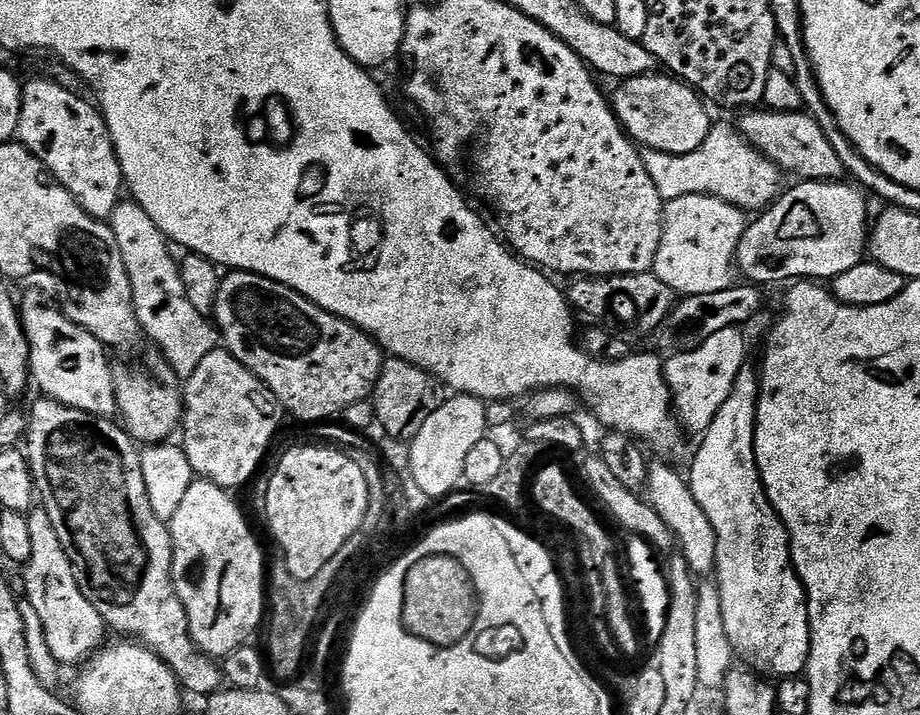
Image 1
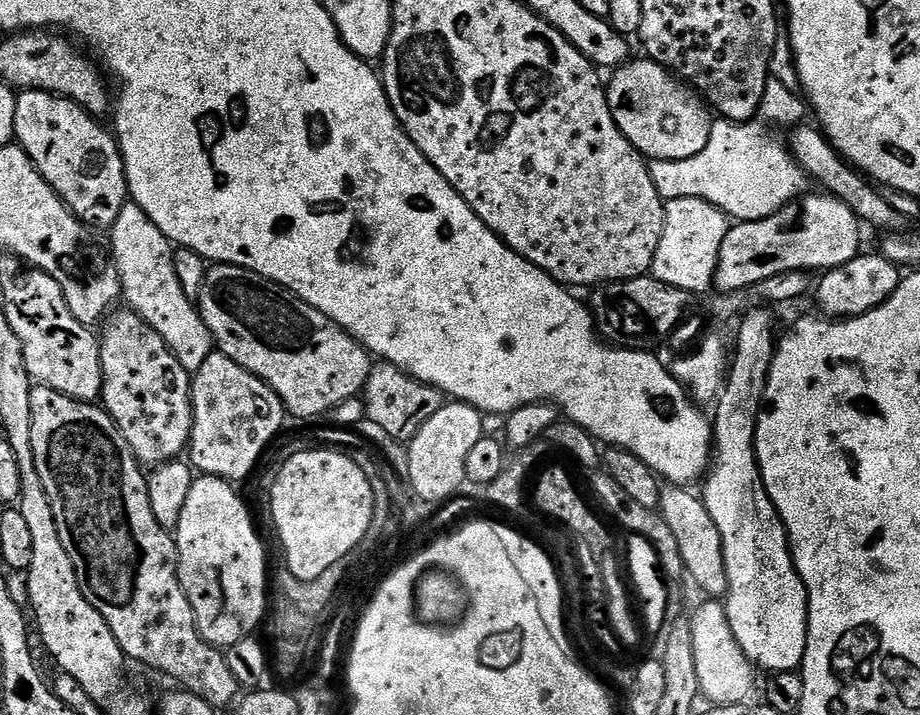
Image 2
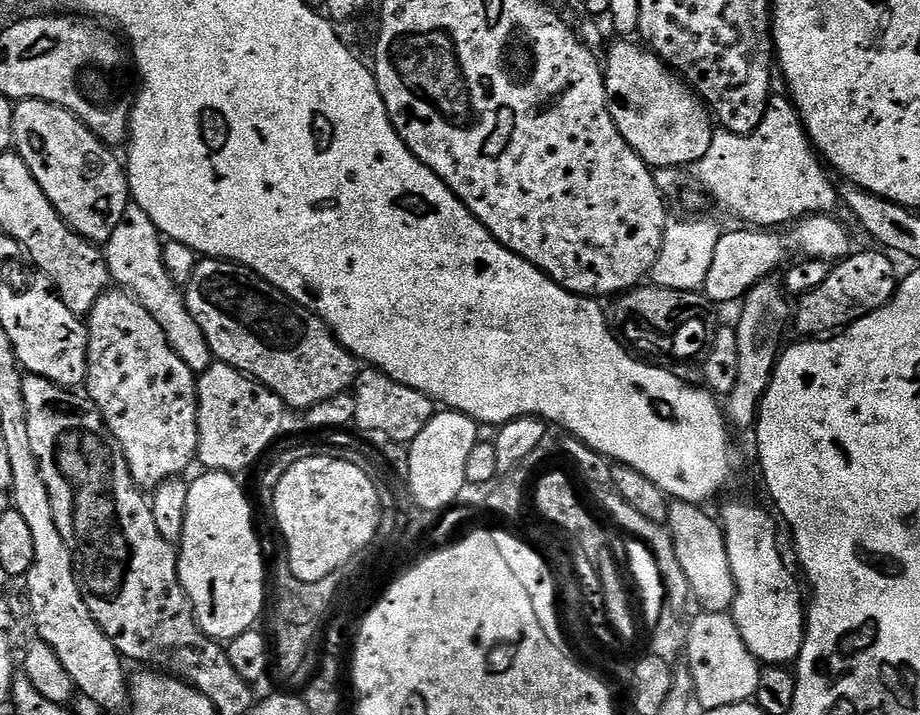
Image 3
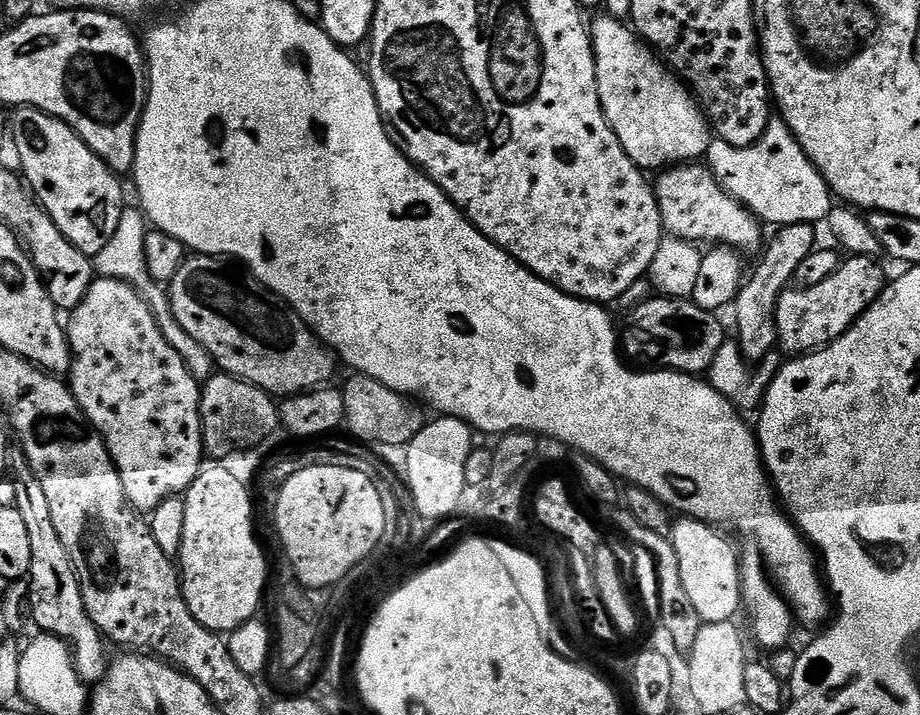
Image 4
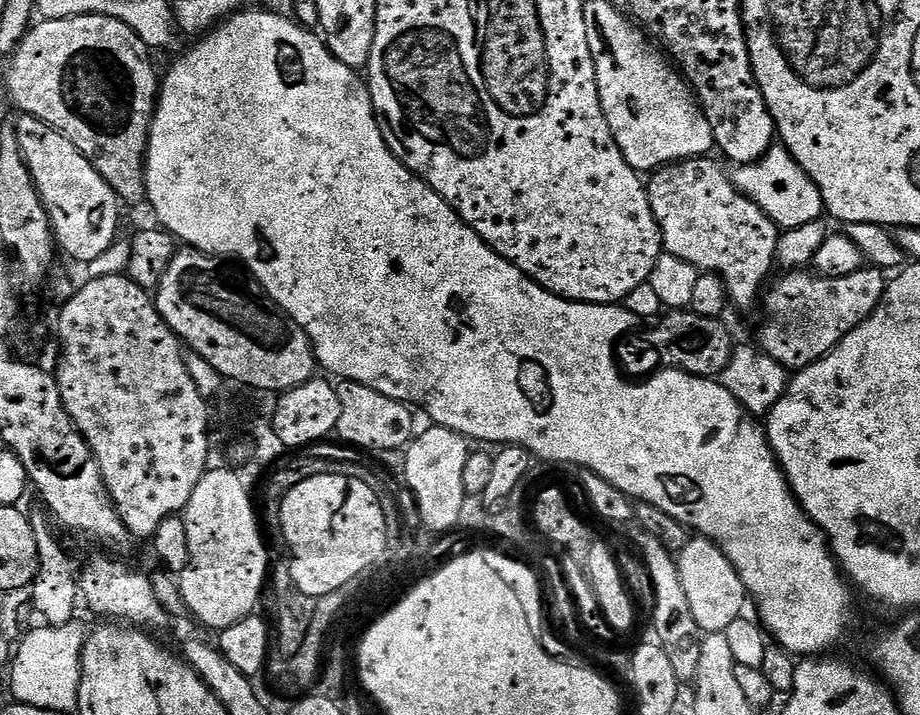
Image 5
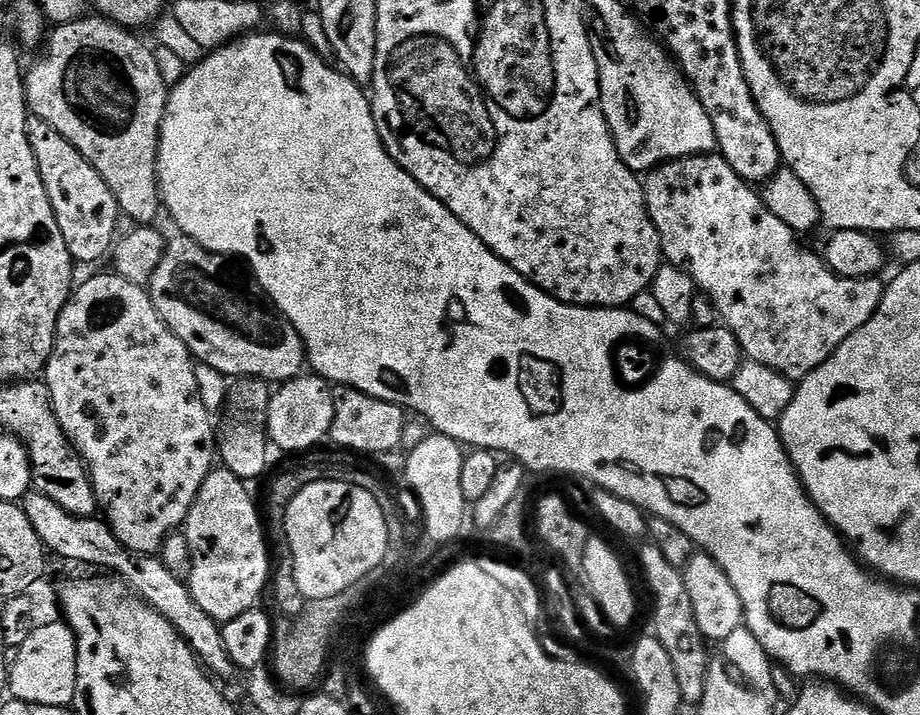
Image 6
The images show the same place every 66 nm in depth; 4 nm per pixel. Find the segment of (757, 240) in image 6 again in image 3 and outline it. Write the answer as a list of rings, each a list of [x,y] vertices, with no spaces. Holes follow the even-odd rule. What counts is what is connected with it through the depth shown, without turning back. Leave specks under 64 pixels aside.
[[[853,251],[833,267],[826,282],[822,282],[818,290],[799,297],[797,304],[800,305],[794,308],[794,328],[796,324],[801,337],[820,338],[825,334],[839,333],[891,300],[898,287],[898,275],[892,265],[893,257],[887,251],[875,251]]]

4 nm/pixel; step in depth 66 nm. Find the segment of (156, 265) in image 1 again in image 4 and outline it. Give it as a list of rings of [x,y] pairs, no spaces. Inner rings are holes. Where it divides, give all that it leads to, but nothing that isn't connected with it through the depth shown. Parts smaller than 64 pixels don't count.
[[[136,206],[125,207],[122,218],[118,222],[118,230],[114,230],[114,235],[110,237],[110,243],[94,257],[94,268],[97,273],[105,280],[121,280],[135,288],[145,302],[150,306],[166,342],[178,350],[182,362],[186,362],[186,370],[196,380],[201,382],[208,381],[214,375],[214,365],[212,356],[202,346],[202,342],[194,342],[186,330],[178,324],[178,318],[174,318],[172,313],[172,304],[168,301],[167,291],[161,285],[156,283],[155,278],[149,274],[146,266],[146,238],[150,231],[150,225],[141,209]]]

